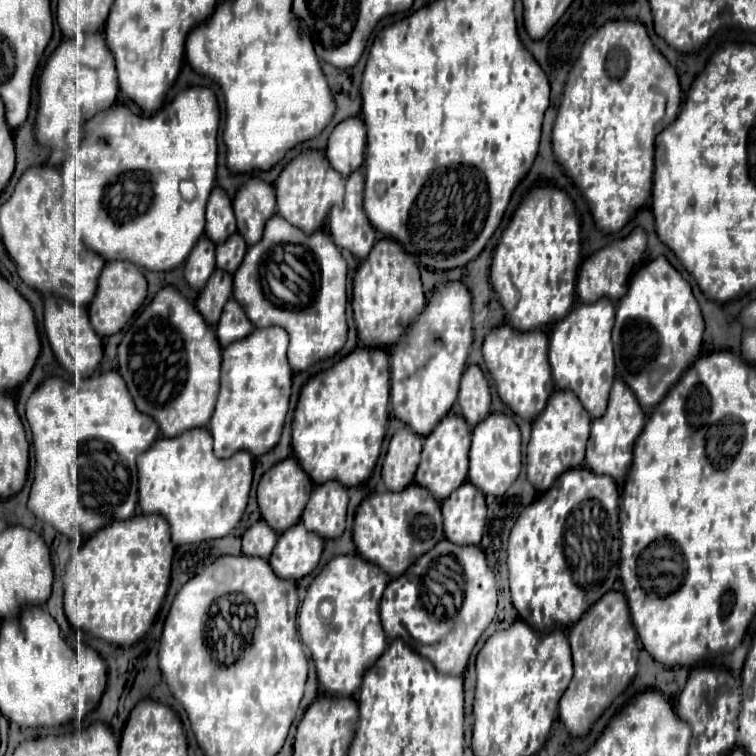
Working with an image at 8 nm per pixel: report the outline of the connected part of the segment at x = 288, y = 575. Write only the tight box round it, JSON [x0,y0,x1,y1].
[268,524,324,580]

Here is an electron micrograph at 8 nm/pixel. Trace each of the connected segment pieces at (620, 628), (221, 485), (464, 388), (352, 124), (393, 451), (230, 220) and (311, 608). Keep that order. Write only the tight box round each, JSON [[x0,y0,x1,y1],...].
[[560,592,640,738],[138,428,252,546],[458,366,490,426],[326,118,364,178],[382,428,424,492],[206,188,236,244],[298,556,388,696]]

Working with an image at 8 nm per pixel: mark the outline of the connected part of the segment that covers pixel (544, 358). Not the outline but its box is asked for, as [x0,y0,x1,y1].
[482,326,552,420]

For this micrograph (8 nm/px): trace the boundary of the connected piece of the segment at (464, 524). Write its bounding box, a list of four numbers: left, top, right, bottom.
[442,482,486,546]

